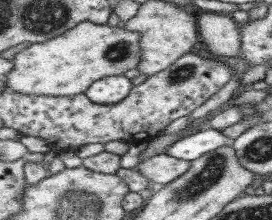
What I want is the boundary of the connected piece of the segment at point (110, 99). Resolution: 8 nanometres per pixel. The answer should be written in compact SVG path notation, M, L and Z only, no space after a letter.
M124 75L101 78L86 90L87 98L99 105L113 105L123 100L133 88L131 80Z

